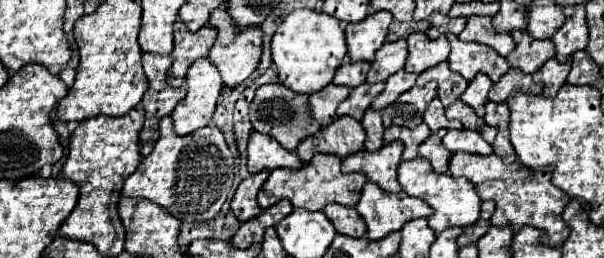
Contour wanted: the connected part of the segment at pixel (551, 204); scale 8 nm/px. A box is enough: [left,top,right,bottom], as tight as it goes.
[449,153,569,241]

